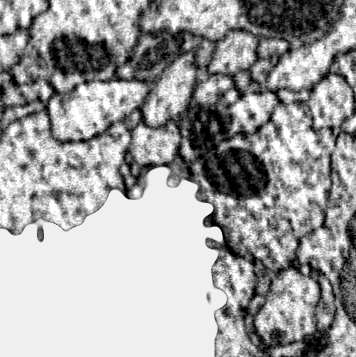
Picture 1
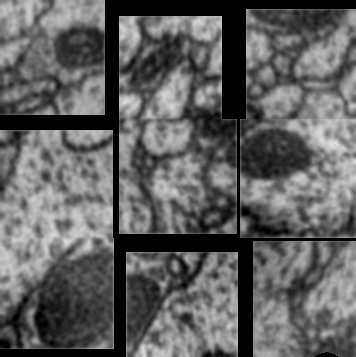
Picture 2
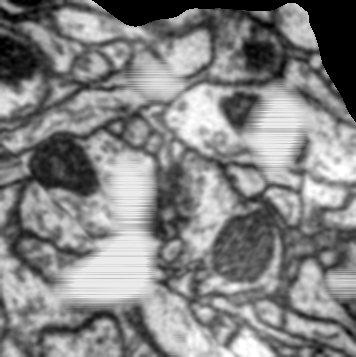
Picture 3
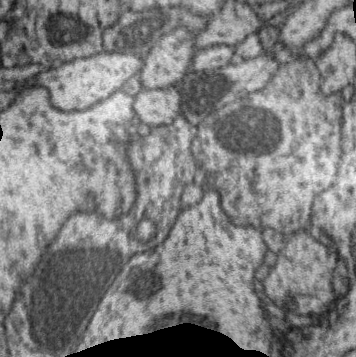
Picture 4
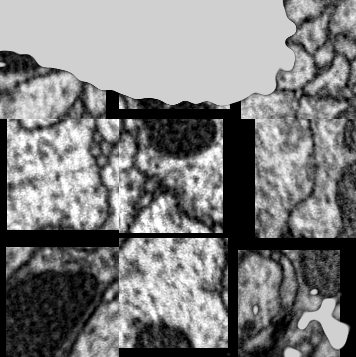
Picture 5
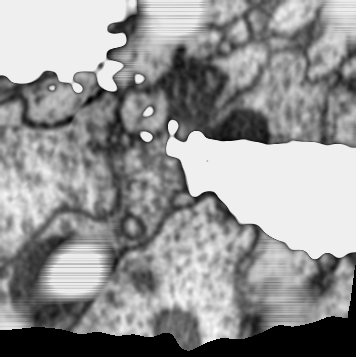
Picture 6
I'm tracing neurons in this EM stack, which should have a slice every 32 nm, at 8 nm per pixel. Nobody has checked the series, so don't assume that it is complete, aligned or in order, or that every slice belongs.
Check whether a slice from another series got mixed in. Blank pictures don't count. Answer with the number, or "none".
3

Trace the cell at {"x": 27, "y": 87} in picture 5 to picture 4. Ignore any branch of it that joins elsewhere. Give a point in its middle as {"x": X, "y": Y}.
{"x": 77, "y": 85}

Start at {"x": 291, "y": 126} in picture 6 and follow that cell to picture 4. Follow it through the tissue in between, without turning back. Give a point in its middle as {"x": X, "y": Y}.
{"x": 270, "y": 154}

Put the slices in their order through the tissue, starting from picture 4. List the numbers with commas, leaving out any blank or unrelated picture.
4, 6, 2, 1, 5

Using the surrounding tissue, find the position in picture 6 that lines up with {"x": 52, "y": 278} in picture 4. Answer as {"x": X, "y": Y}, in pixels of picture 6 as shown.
{"x": 40, "y": 263}

